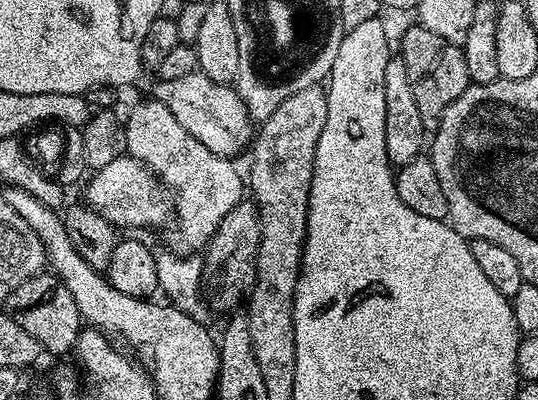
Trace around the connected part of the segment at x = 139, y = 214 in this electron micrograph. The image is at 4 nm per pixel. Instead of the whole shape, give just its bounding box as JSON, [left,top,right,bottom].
[86,156,172,229]

